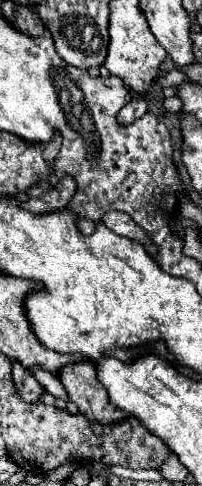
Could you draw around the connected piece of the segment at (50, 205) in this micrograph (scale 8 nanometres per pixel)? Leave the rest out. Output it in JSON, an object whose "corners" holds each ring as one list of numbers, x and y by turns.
{"corners":[[65,176,63,180,57,182,57,186,45,194,43,198,39,200,27,200,27,202,21,202,21,208,33,212,33,214,49,214,49,212,57,212,57,210,63,210,71,196,75,194,75,180,71,176]]}

